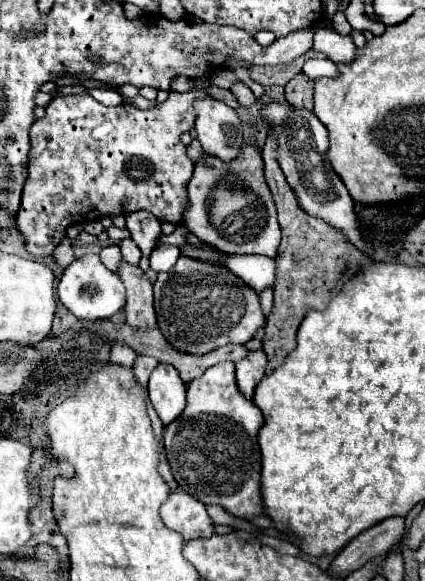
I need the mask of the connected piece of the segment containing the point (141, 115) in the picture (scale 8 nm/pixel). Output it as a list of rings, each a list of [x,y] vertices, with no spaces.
[[[195,87],[195,91],[187,93],[171,91],[165,103],[145,111],[129,103],[107,107],[87,93],[53,97],[45,109],[45,117],[37,119],[31,127],[27,181],[17,213],[17,229],[23,235],[27,251],[35,257],[51,257],[69,225],[95,221],[105,215],[113,217],[145,209],[159,221],[169,221],[173,225],[183,223],[183,211],[187,209],[185,185],[193,175],[193,161],[187,157],[179,137],[181,133],[191,131],[191,125],[195,123],[191,97],[209,97],[207,87]]]

